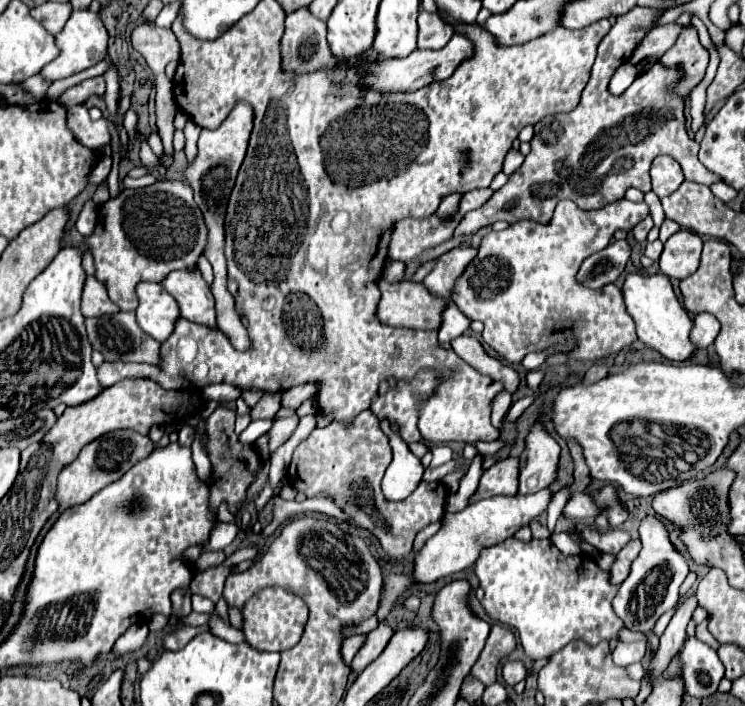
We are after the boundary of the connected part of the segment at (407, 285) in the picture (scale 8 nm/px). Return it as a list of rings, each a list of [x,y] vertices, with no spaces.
[[[381,277],[378,281],[381,292],[380,303],[376,309],[376,317],[390,327],[410,327],[410,329],[438,329],[440,327],[440,313],[444,309],[444,301],[430,295],[430,291],[412,279],[404,279],[400,283],[386,283]]]

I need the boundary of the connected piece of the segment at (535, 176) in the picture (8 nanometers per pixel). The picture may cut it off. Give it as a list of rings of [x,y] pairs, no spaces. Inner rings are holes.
[[[634,7],[630,13],[616,19],[610,33],[598,45],[592,77],[582,91],[578,107],[570,113],[546,117],[536,123],[530,141],[532,149],[522,167],[508,177],[508,183],[500,191],[492,193],[486,205],[464,215],[454,231],[454,239],[460,235],[474,235],[478,229],[500,219],[510,225],[522,219],[548,223],[556,203],[562,199],[572,199],[582,209],[600,209],[608,203],[620,201],[630,187],[648,193],[648,171],[656,155],[672,155],[678,159],[684,177],[690,181],[708,187],[722,181],[698,161],[698,143],[688,135],[684,105],[678,97],[670,97],[678,69],[663,67],[660,61],[656,61],[648,71],[640,73],[622,95],[612,95],[608,91],[608,79],[612,73],[632,57],[636,45],[652,31],[662,13],[662,9]]]

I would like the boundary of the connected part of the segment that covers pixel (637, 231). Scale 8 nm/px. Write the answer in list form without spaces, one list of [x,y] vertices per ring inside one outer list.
[[[646,217],[642,223],[638,223],[634,229],[632,229],[632,235],[634,235],[634,239],[638,241],[638,243],[642,243],[642,241],[646,241],[646,235],[648,235],[648,231],[652,229],[652,217]]]

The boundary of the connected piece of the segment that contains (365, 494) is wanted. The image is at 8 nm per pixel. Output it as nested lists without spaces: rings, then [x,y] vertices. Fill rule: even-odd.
[[[364,411],[362,419],[356,419],[350,427],[332,421],[322,429],[314,429],[312,435],[294,451],[286,477],[290,485],[298,493],[304,493],[308,499],[320,493],[328,493],[332,501],[350,517],[350,521],[356,521],[356,525],[378,537],[386,555],[402,559],[410,555],[418,531],[430,523],[442,521],[448,489],[442,483],[424,481],[408,499],[388,501],[380,491],[380,481],[386,467],[390,465],[390,459],[390,441],[380,429],[378,417],[374,417],[370,411]]]

